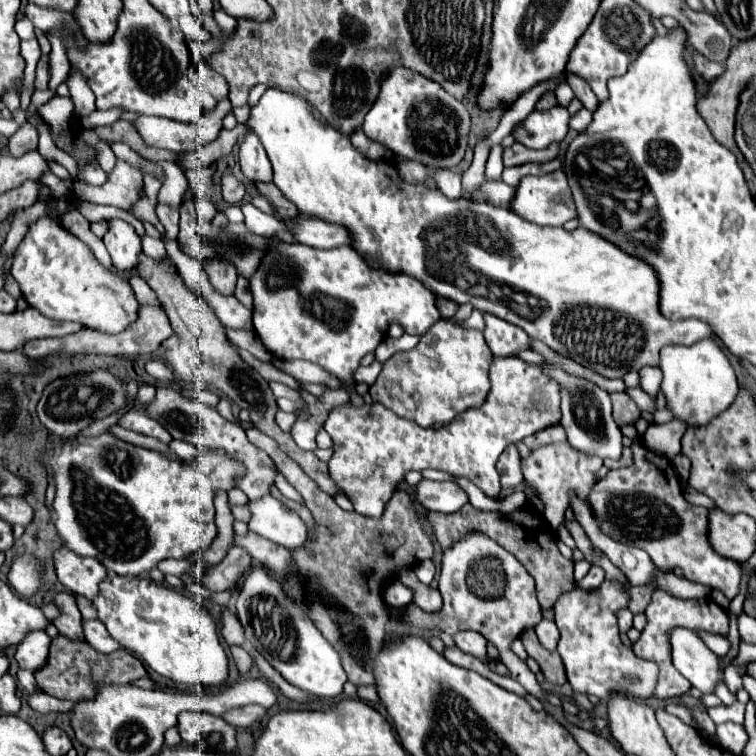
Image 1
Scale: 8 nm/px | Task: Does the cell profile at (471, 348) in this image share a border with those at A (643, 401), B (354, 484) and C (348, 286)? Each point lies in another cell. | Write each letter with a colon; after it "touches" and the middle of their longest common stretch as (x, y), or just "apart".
A: apart
B: touches (453, 417)
C: touches (430, 326)

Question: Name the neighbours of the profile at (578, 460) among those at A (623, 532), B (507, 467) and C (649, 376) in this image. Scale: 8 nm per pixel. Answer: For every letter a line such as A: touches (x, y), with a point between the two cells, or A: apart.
A: touches (590, 492)
B: touches (522, 471)
C: apart

